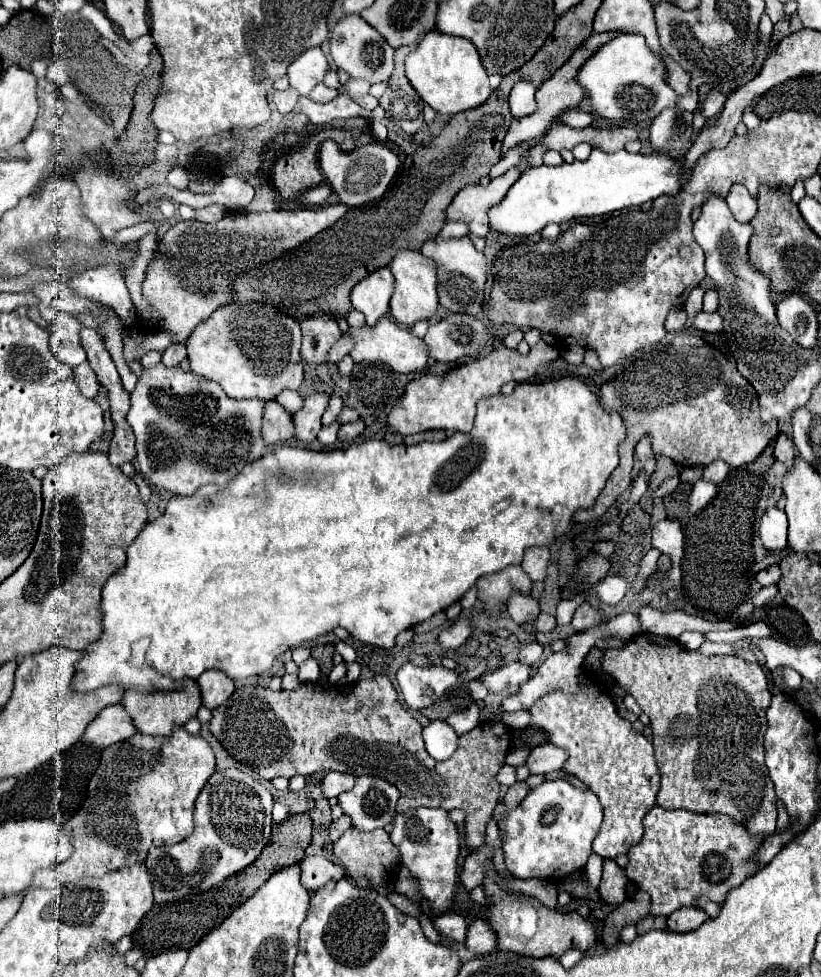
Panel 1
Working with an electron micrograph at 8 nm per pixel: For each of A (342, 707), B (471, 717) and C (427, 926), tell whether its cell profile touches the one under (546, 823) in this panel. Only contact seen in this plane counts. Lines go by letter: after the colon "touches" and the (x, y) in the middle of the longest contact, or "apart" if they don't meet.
A: touches (494, 809)
B: apart
C: apart

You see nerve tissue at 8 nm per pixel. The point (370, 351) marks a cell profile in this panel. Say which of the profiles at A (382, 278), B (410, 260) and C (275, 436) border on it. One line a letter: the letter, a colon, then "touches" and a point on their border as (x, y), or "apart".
A: touches (376, 322)
B: touches (398, 323)
C: apart

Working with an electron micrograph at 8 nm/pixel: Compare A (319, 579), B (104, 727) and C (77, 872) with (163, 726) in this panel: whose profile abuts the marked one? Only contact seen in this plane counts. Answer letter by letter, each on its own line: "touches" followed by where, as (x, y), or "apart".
A: touches (161, 689)
B: touches (130, 717)
C: touches (160, 735)

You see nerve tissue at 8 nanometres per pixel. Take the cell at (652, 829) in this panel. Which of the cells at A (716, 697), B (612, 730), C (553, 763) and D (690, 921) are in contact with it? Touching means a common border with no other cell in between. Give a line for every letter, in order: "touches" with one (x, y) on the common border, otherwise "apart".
A: touches (713, 814)
B: touches (643, 829)
C: apart
D: touches (690, 906)

